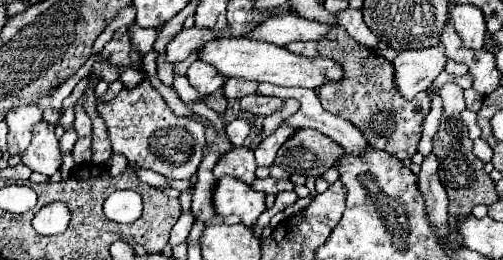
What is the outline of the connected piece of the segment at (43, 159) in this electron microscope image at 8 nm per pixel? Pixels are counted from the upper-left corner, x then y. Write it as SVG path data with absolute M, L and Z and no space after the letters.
M39 120L31 128L31 134L31 144L21 156L23 164L47 176L55 174L61 168L61 150L59 140L55 136L55 126L47 124L45 120Z

